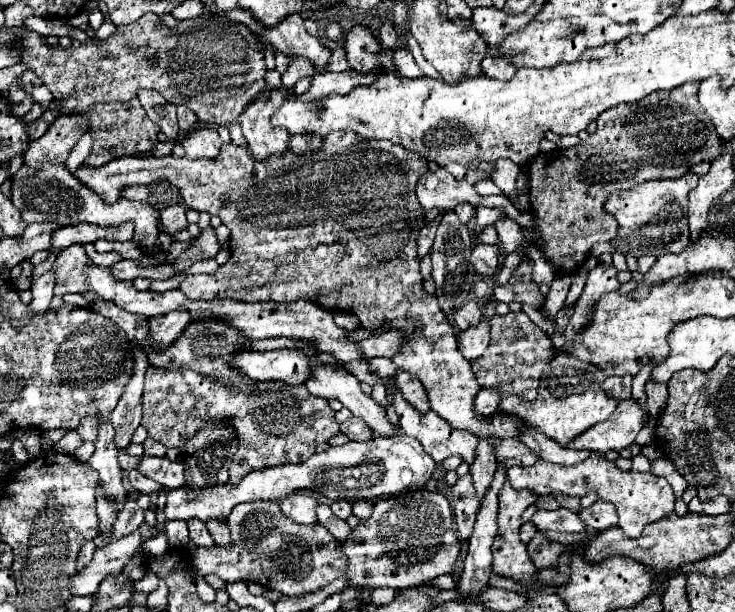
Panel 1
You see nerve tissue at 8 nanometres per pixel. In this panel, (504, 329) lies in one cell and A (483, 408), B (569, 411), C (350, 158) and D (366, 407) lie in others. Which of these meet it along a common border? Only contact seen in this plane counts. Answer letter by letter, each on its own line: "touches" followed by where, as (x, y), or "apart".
A: touches (492, 388)
B: touches (536, 388)
C: touches (473, 374)
D: apart

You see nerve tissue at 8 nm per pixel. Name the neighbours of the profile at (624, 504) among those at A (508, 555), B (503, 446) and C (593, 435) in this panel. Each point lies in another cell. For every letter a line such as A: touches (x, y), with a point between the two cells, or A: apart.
A: touches (522, 488)
B: touches (524, 466)
C: touches (598, 451)

